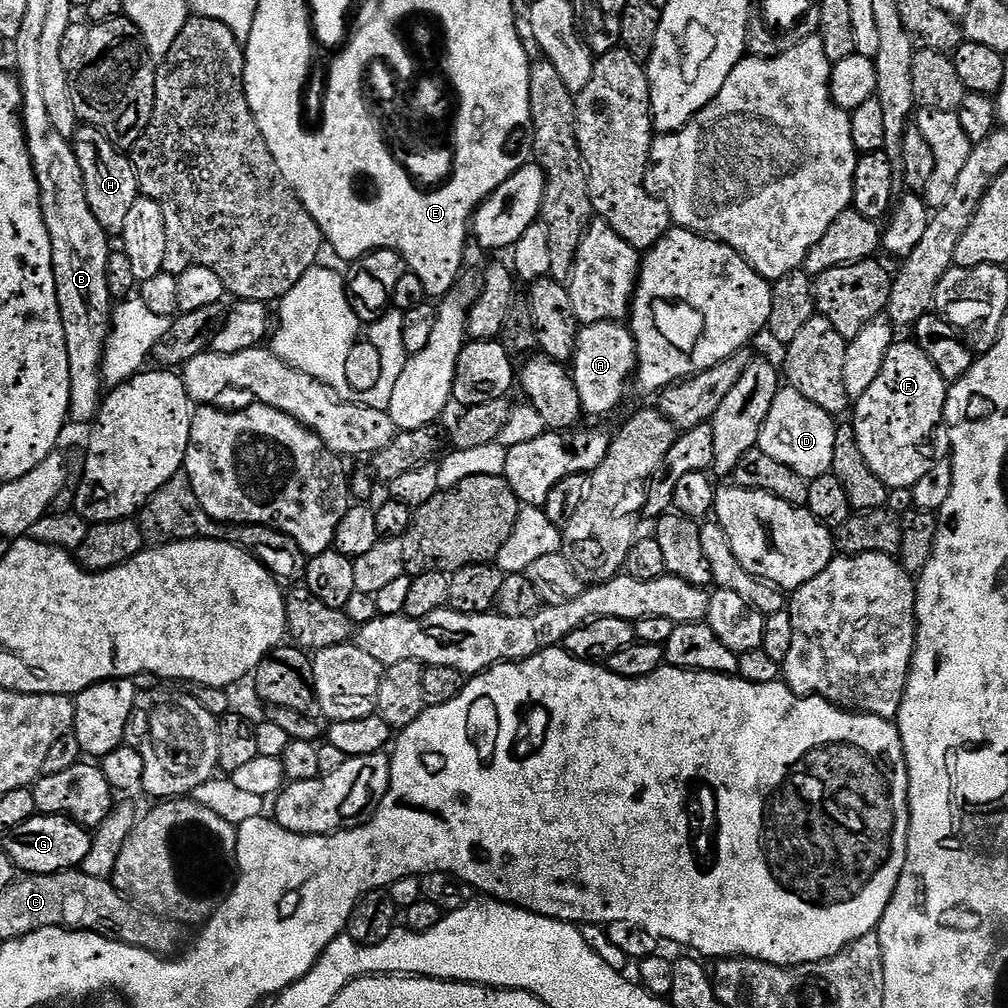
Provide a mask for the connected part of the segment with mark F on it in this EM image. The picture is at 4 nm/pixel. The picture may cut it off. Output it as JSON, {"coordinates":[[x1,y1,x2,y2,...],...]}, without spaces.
{"coordinates":[[897,339,888,347,878,378,870,382,866,394,855,397,850,422,858,438,858,450,862,450,866,466,890,490,912,490,941,460,943,452,940,451,946,448,945,437,932,435,944,424,949,387,949,381,938,374,938,366,926,358,918,345,911,339]]}

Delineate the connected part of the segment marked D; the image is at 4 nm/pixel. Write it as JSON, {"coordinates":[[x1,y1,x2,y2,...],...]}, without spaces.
{"coordinates":[[784,386,774,398,770,414,766,414,758,446,770,454,770,458,782,462,782,466,790,466,790,470,802,474,804,480,813,480,832,470,836,426,837,421,826,410,822,410,822,406,814,406,810,398,802,398,796,388]]}

